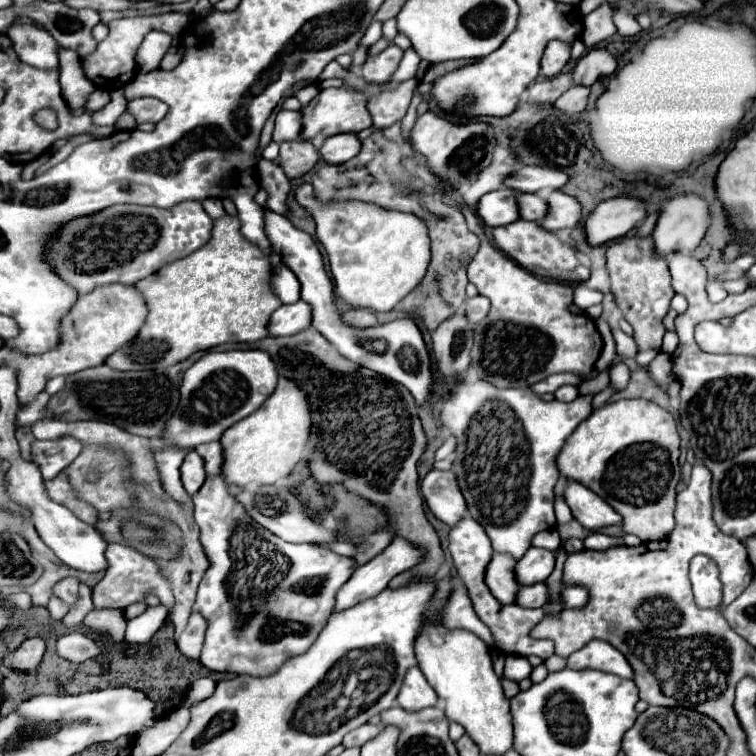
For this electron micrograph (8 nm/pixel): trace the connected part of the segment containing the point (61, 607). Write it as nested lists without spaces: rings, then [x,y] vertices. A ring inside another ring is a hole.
[[[53,595],[53,597],[49,599],[47,609],[49,609],[49,613],[51,613],[51,619],[63,619],[69,607],[67,607],[67,603],[65,603],[65,601],[61,601],[59,597],[55,597],[55,595]]]

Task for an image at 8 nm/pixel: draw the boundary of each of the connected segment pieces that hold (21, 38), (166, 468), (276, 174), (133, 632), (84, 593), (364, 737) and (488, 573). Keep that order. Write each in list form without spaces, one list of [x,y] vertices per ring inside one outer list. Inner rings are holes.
[[[13,23],[7,29],[19,59],[31,67],[53,71],[57,69],[57,41],[39,25]]]
[[[157,451],[155,455],[155,465],[161,485],[165,493],[177,503],[187,503],[187,493],[179,479],[179,465],[183,463],[185,455],[187,451]]]
[[[267,159],[259,161],[257,171],[259,171],[259,183],[267,191],[267,195],[269,195],[265,207],[285,215],[287,213],[285,199],[287,199],[287,193],[291,189],[289,187],[289,179],[285,177],[285,173],[281,171],[281,167],[277,163],[267,161]]]
[[[165,605],[149,607],[145,613],[139,617],[133,617],[127,621],[127,631],[125,631],[125,641],[127,643],[147,643],[159,627],[165,623],[169,611]]]
[[[81,583],[78,594],[77,603],[70,612],[71,619],[74,619],[74,626],[82,623],[84,616],[94,609],[91,588]]]
[[[365,723],[365,725],[349,731],[349,733],[345,735],[345,739],[343,739],[343,745],[345,745],[345,747],[355,747],[355,745],[361,747],[361,745],[367,743],[369,739],[373,739],[377,733],[379,733],[379,727],[377,727],[377,725]]]
[[[495,551],[485,569],[485,583],[501,603],[515,603],[515,593],[519,587],[513,575],[515,563],[517,561],[509,553]]]

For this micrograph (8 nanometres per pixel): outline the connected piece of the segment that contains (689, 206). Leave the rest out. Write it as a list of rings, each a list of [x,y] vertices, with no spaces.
[[[679,195],[679,197],[673,197],[669,199],[661,213],[659,213],[659,219],[655,223],[655,229],[653,229],[653,247],[655,247],[655,255],[657,257],[667,257],[671,253],[693,253],[695,247],[699,245],[699,241],[703,239],[705,231],[707,231],[707,225],[709,225],[709,211],[707,211],[707,203],[699,197],[699,195]]]

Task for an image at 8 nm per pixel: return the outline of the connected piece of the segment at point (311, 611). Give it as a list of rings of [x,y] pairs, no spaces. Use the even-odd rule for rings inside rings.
[[[205,443],[195,451],[205,461],[207,479],[203,487],[193,495],[194,519],[201,530],[200,542],[209,560],[209,568],[199,584],[195,601],[195,611],[199,611],[209,623],[199,661],[211,671],[225,671],[237,675],[269,675],[285,659],[305,653],[311,647],[313,639],[317,639],[321,627],[325,627],[331,615],[337,589],[353,573],[353,561],[349,557],[335,555],[319,545],[285,543],[273,533],[263,531],[263,527],[253,523],[245,509],[235,503],[233,497],[227,493],[227,485],[221,477],[221,445]]]

